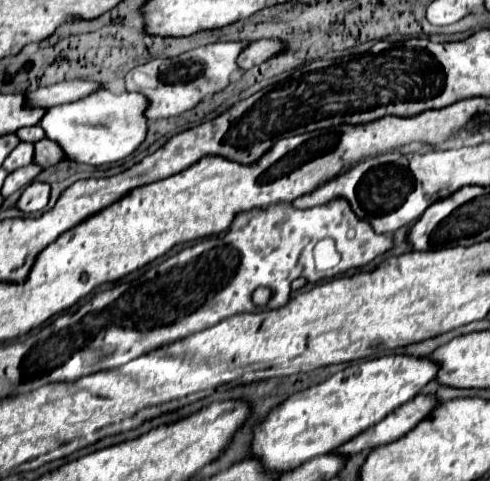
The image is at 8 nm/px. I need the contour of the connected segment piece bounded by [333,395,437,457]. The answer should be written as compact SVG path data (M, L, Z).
M417 395L413 397L413 401L407 401L407 405L401 405L399 409L395 409L395 413L389 413L383 421L379 421L379 425L373 425L371 429L359 433L359 437L353 437L351 441L347 441L347 445L341 445L333 453L349 457L363 449L387 445L403 437L405 433L409 433L419 421L423 421L433 411L435 405L437 403L433 397Z

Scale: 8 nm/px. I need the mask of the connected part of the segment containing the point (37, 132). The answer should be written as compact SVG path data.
M35 125L35 127L23 127L23 129L17 131L17 135L19 135L21 141L29 141L29 143L37 143L39 139L45 137L45 133L43 133L43 129L39 129L39 125Z

